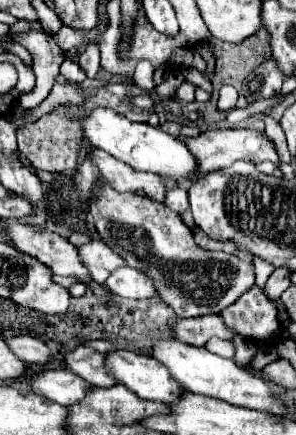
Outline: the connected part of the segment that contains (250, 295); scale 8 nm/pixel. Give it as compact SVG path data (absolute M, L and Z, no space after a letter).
M256 286L244 292L242 298L238 298L238 302L228 306L220 316L224 318L228 328L250 340L262 342L268 336L272 338L278 336L280 330L274 304Z

